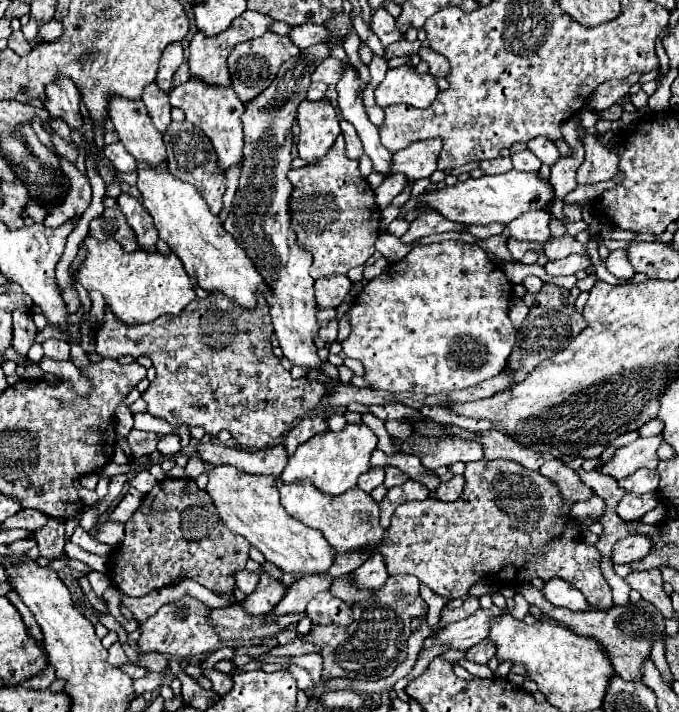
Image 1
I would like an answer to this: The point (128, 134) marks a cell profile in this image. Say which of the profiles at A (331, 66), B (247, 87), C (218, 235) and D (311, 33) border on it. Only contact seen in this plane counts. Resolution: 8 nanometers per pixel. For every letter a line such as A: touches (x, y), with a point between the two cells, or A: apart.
A: apart
B: apart
C: touches (150, 166)
D: apart

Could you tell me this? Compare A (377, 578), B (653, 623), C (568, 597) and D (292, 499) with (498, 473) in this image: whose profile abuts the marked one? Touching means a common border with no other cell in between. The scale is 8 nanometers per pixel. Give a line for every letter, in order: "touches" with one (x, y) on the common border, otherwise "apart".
A: touches (385, 561)
B: touches (603, 609)
C: touches (573, 586)
D: touches (382, 540)

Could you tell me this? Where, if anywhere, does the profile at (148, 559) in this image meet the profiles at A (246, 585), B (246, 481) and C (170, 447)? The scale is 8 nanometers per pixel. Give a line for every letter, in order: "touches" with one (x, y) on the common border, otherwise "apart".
A: touches (232, 576)
B: touches (223, 521)
C: apart

